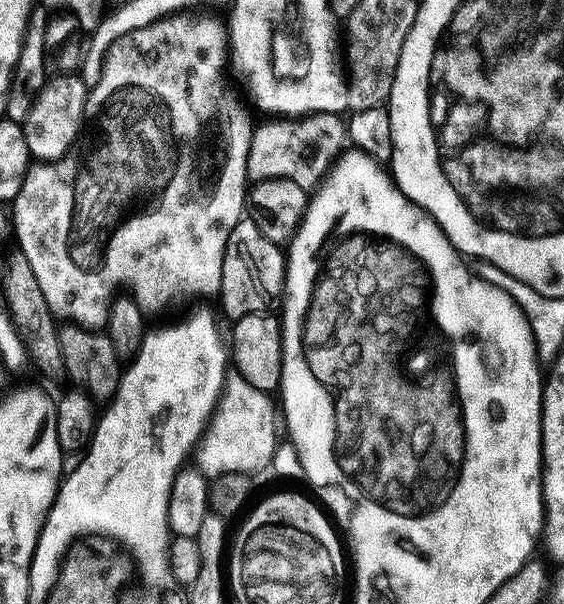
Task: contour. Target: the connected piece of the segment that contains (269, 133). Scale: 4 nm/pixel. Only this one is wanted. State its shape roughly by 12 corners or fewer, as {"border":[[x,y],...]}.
{"border":[[337,114],[254,127],[246,177],[314,191],[344,149]]}

